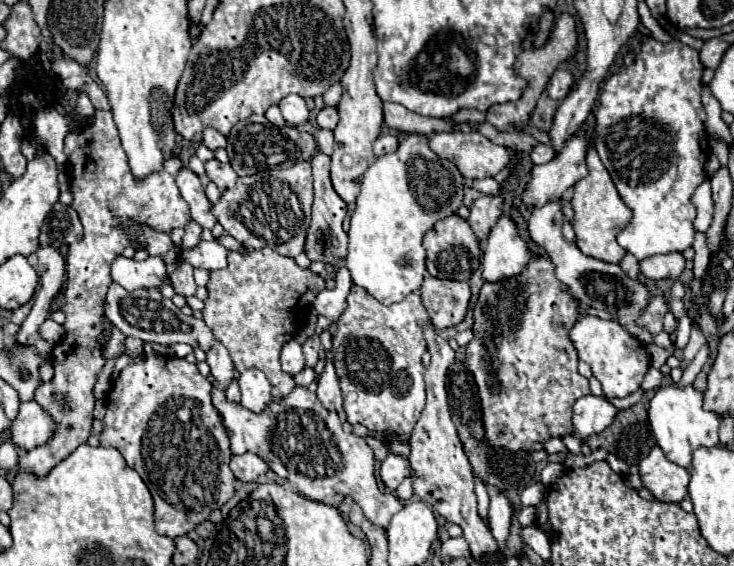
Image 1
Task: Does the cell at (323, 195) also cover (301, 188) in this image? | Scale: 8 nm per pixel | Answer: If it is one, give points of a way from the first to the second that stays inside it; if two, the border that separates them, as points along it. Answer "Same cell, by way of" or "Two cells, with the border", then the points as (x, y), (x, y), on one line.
Two cells, with the border (303, 251), (303, 244), (306, 242), (308, 227), (310, 227), (313, 205), (313, 175), (311, 170), (311, 162)

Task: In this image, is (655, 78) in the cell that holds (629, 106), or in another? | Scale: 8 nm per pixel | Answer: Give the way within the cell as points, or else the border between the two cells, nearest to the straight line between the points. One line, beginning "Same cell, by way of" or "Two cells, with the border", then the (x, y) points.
Same cell, by way of (624, 98), (638, 98), (643, 87)

